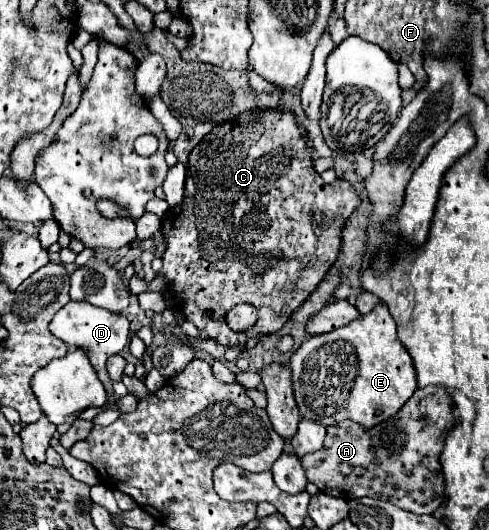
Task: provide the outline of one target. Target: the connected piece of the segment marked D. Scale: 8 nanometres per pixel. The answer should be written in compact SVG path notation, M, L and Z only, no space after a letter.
M71 300L71 302L67 302L67 304L53 316L49 330L51 330L57 338L61 338L63 342L67 342L69 346L77 346L77 348L83 348L83 350L89 352L89 358L91 358L95 370L99 372L101 382L105 384L105 388L107 388L107 392L109 392L109 400L111 400L109 404L105 404L105 406L99 408L88 408L79 415L80 419L92 421L97 414L113 406L113 392L111 392L113 382L111 382L109 374L107 374L105 360L107 360L111 354L119 354L119 352L125 348L125 344L127 344L127 340L129 340L129 320L127 320L123 314L113 314L113 312L109 312L109 310L105 310L105 308L97 308L97 306L89 304L89 302L81 302L81 300L73 302L73 300Z

